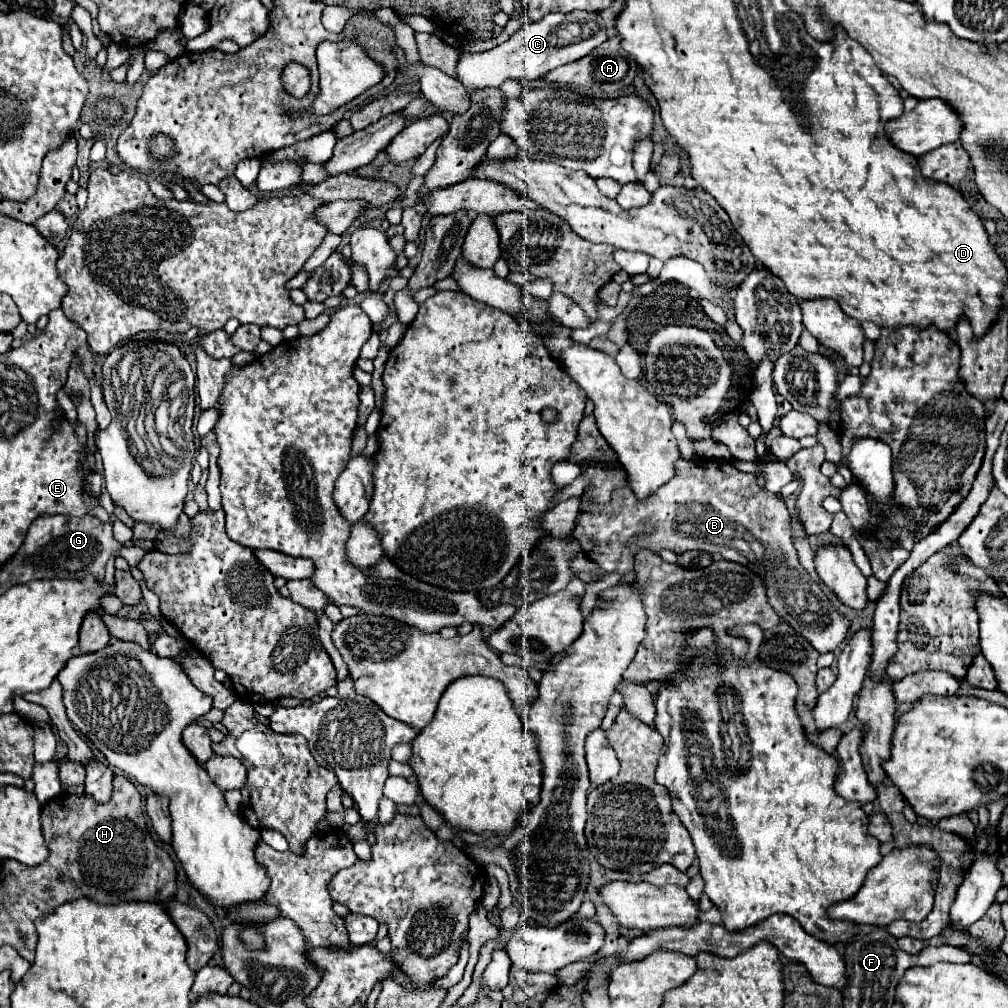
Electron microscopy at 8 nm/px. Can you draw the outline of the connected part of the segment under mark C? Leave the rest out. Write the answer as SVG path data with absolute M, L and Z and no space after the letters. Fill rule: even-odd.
M572 11L572 13L550 13L540 21L522 25L506 43L484 51L484 53L466 53L460 49L458 61L458 81L468 89L484 89L484 87L500 87L506 79L522 79L532 81L544 77L548 71L578 61L598 45L608 39L604 21L598 13L588 11Z

